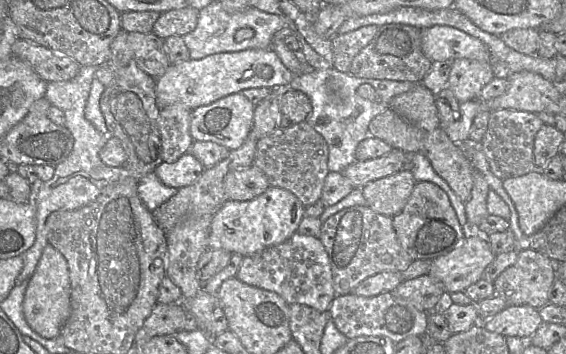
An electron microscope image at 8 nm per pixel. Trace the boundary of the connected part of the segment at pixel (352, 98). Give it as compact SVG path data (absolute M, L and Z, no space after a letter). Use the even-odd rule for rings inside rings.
M315 69L313 71L304 71L298 75L294 75L289 84L292 90L299 90L305 93L312 105L312 111L307 117L306 122L310 124L316 132L318 132L326 141L328 146L328 170L331 172L343 172L346 167L356 161L355 153L358 144L363 141L368 135L368 127L370 121L389 108L391 99L401 93L412 89L416 83L411 81L395 81L387 79L374 78L357 78L349 73L338 71L337 69ZM325 118L325 123L320 124L319 119ZM334 139L339 139L340 144L334 145Z

